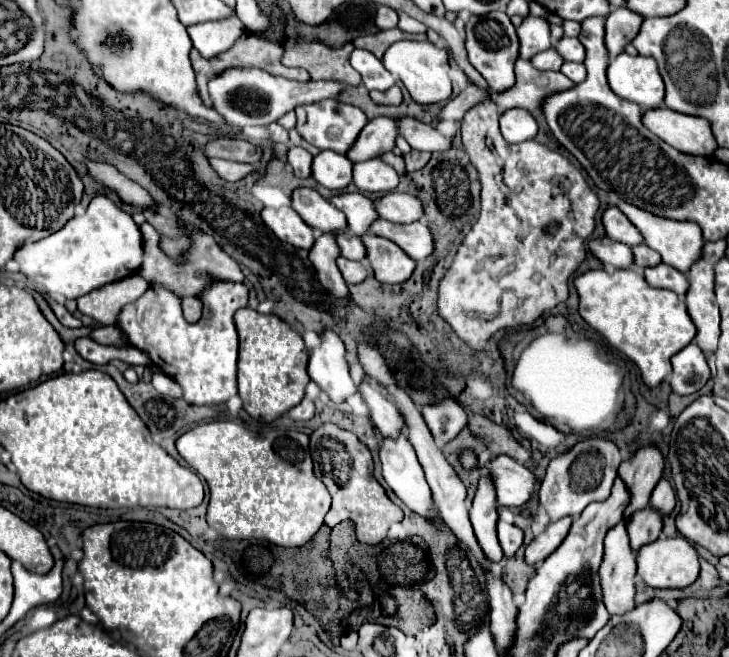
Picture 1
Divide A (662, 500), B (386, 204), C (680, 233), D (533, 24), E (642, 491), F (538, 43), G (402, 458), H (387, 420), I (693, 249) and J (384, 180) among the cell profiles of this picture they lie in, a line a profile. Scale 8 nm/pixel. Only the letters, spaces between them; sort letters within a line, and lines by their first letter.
A
B
C I
D F
E
G
H
J

